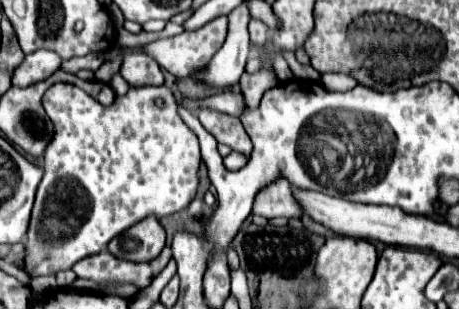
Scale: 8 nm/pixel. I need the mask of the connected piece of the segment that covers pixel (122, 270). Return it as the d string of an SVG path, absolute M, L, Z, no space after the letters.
M165 246L165 250L153 258L151 262L127 262L127 260L119 260L115 256L111 256L109 250L103 250L101 254L89 256L79 260L73 266L73 272L79 278L89 278L95 282L131 282L137 284L139 288L149 286L151 278L155 274L159 274L167 262L171 260L171 248Z

